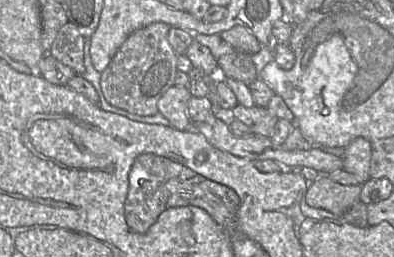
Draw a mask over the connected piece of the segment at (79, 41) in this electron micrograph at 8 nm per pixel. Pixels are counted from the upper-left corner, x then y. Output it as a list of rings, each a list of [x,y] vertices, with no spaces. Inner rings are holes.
[[[68,21],[59,30],[48,54],[82,76],[85,72],[84,39],[77,27]]]

